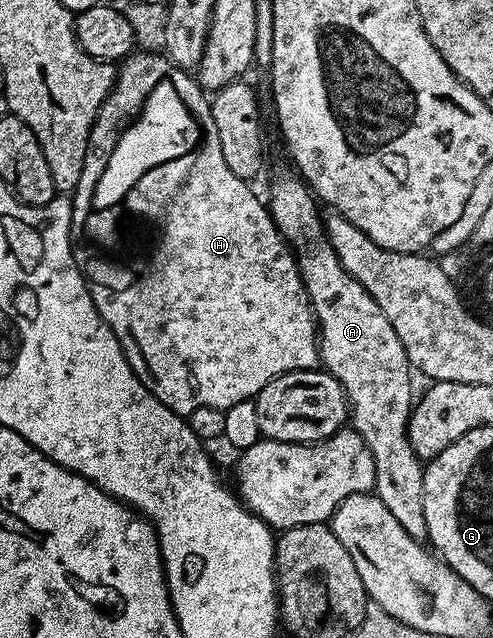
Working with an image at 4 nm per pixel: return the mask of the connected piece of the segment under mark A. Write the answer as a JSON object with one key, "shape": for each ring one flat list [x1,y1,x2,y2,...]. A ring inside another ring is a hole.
{"shape":[[289,173,290,174,278,174,271,180,268,209,271,218,274,219,274,223,278,226,279,232,282,233,282,237,286,239,287,243,292,244,293,249,296,251,298,271,302,277,302,285,306,288,306,295,310,297,310,309,316,323,316,337,318,340,318,353,320,355,321,365,324,367,326,373,331,374,342,386,342,391,346,394,348,399,349,425,361,436,364,440,364,444,368,444,368,448,372,452,372,460,376,464,376,480,374,481,373,493,382,501,384,508,388,508,388,512,392,512,392,516,396,516,397,522,400,523,400,526,404,528,413,539,421,542,425,541,429,537,429,534,427,532,427,520,424,518,424,462,412,448,408,435,408,425,412,409,412,397,410,398,410,374,412,375,412,367,410,361,406,359,404,344,400,344,400,336,396,336,396,328,392,328,392,324,388,324,388,316,384,316,384,312,380,312,380,304,376,304,376,300,372,300,372,296,368,296,368,292,365,288,346,271,344,264,338,259,332,244,329,239,326,238,324,218,321,213,318,215,320,206,310,187,306,185,305,181,303,181,297,173]]}

